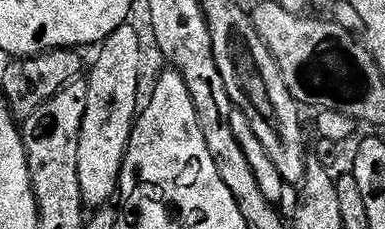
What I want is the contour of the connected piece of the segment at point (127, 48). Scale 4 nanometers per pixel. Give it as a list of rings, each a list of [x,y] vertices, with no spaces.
[[[127,22],[100,44],[97,60],[87,74],[87,113],[79,137],[79,189],[86,208],[101,207],[116,196],[121,166],[134,122],[139,114],[137,86],[141,83],[141,35]]]

